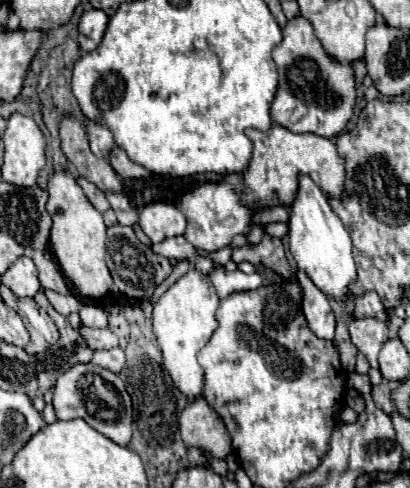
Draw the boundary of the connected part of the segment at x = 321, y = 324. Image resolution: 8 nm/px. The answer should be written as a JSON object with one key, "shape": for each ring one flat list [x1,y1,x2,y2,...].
{"shape":[[298,270,296,274,300,286,302,286,302,312,306,316,308,328,324,340,334,340,334,326,336,326,336,318,330,310,328,298,324,296,324,292,320,292,314,282,308,278,308,274,304,270]]}

